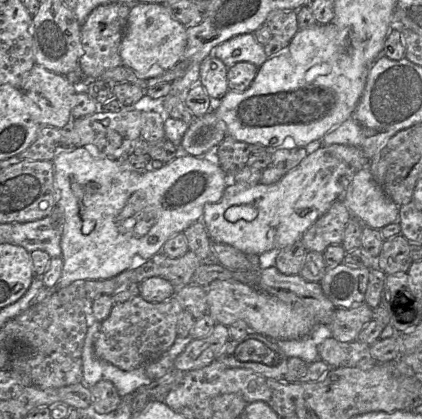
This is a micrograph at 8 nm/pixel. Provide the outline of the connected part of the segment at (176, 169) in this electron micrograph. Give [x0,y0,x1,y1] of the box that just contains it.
[52,146,230,288]

